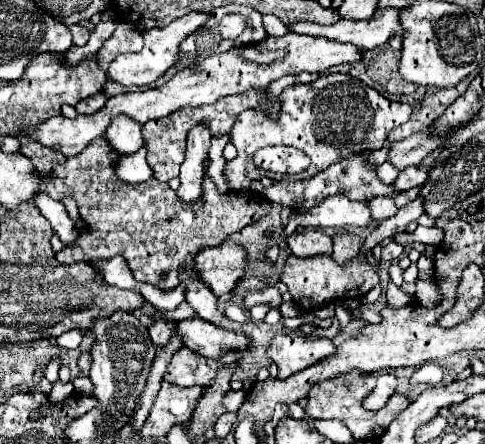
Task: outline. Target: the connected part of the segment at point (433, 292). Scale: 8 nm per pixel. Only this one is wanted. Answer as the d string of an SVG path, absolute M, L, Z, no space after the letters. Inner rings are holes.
M417 279L416 282L416 301L420 305L426 305L428 309L434 309L440 301L442 301L442 293L440 287L436 283L436 279ZM426 291L426 293L424 293Z

